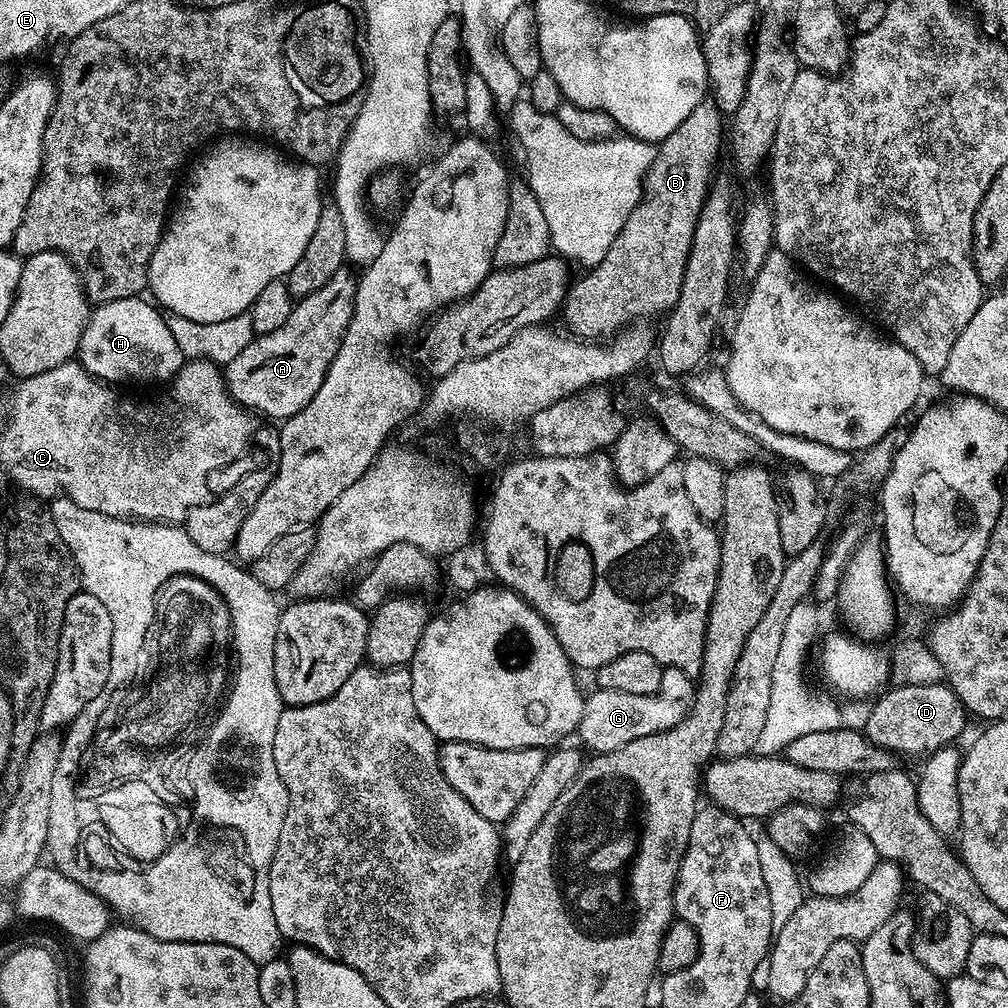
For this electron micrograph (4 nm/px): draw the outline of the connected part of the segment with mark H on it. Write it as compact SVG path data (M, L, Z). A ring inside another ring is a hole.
M140 296L118 298L91 309L82 330L78 363L93 380L103 380L109 386L160 384L163 380L171 381L186 363L178 342L174 342L174 334L170 334L165 313L155 303L145 300Z

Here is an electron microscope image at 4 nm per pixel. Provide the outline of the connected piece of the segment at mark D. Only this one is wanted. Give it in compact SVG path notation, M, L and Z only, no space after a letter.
M944 682L892 686L881 691L871 704L872 708L867 709L868 717L862 729L864 735L872 744L900 758L927 757L940 748L949 747L964 732L966 713L960 705L960 699Z

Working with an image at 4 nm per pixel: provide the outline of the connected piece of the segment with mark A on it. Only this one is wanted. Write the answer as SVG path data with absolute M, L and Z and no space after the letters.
M348 266L339 268L320 290L297 299L284 325L265 336L256 336L246 350L223 365L224 385L235 404L257 417L283 422L298 414L318 394L318 386L322 386L322 378L326 378L330 362L338 354L354 310L357 277L354 272L352 276L351 270Z

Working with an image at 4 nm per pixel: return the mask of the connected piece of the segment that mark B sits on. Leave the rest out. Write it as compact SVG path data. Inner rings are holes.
M705 98L694 106L694 110L690 110L686 122L682 122L682 126L674 130L674 134L659 141L656 157L652 159L648 175L644 177L644 194L640 197L640 204L634 208L630 218L626 218L626 226L622 226L618 238L614 238L610 250L606 250L602 262L587 269L583 273L585 276L577 284L575 281L564 296L562 316L564 314L564 324L573 337L604 342L627 329L633 322L639 321L636 320L639 316L663 317L671 312L682 290L682 278L694 238L694 226L698 226L704 199L708 196L714 179L712 167L715 166L716 155L720 152L720 135L723 137L725 132L725 117L711 99Z

